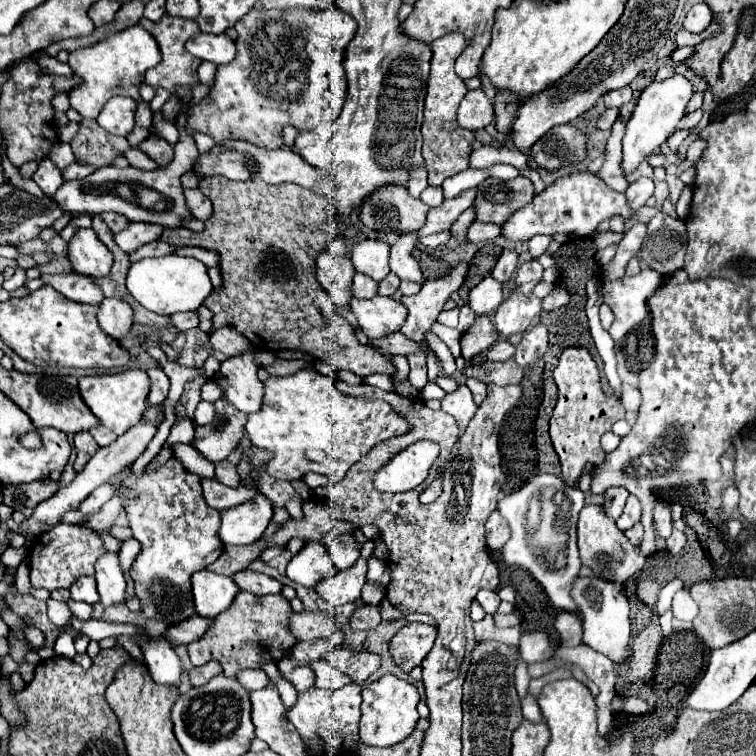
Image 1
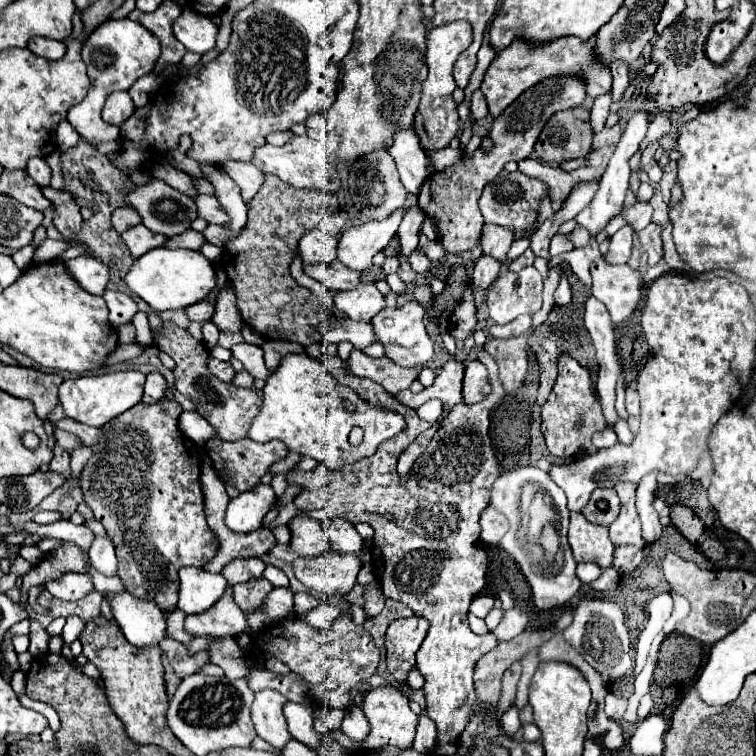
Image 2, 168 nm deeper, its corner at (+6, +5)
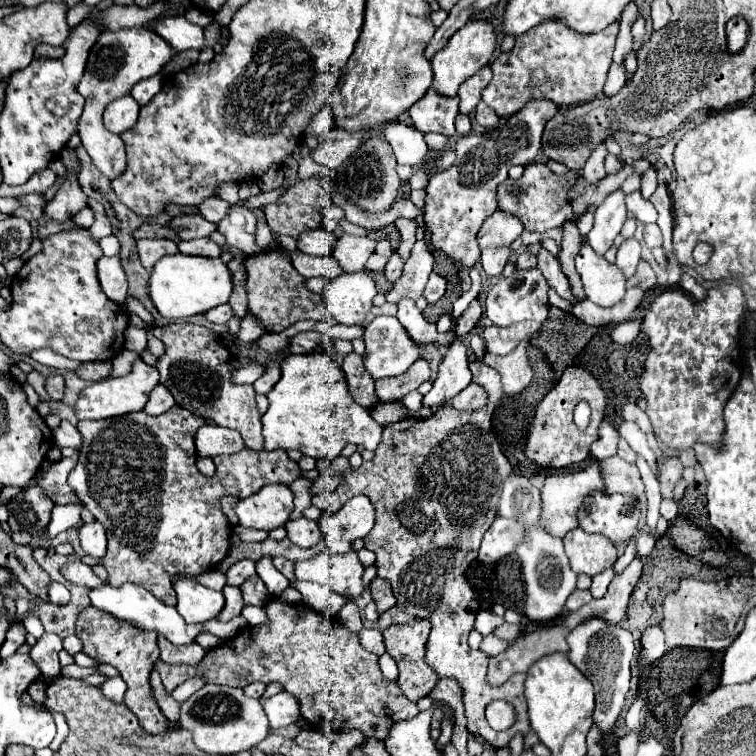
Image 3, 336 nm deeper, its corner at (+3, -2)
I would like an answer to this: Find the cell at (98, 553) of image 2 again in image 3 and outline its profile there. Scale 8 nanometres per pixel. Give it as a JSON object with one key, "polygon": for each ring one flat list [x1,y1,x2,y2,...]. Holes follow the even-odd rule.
{"polygon":[[93,520,93,522,87,522,87,524,81,524,79,526,79,540,81,540,81,546,83,550,101,560,105,556,105,550,107,550,107,536,105,536,105,528,101,526,101,522]]}

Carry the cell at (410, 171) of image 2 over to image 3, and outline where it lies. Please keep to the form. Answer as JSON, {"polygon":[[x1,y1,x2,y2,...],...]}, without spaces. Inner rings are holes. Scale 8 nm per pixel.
{"polygon":[[389,122,383,130,387,142,395,150,397,160,409,160,409,166,419,166,427,160,427,144,423,140,423,132,405,126,401,122]]}

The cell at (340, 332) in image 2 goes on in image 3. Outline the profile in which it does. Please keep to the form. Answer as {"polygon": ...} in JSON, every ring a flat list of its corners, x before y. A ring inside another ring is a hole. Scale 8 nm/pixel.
{"polygon":[[301,332,291,338,289,342,289,352,291,354,309,354,321,344,321,334,319,332]]}

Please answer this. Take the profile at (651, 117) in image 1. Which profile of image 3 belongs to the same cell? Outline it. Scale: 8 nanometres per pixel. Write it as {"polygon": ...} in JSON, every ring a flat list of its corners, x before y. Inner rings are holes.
{"polygon":[[615,190,613,194,609,194,605,198,605,202,595,210,595,224,593,224,593,232,587,234,587,244,599,254,603,256,611,246,615,236,619,234,623,222,627,218,627,210,625,210,625,194,621,190]]}

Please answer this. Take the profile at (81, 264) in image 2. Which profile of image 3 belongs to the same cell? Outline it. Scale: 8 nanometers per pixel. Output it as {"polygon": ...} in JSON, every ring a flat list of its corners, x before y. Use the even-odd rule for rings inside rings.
{"polygon":[[103,256,97,262,97,270,99,270,99,284,107,294,107,298,111,298,117,304,123,304,127,298,127,276,119,256]]}

